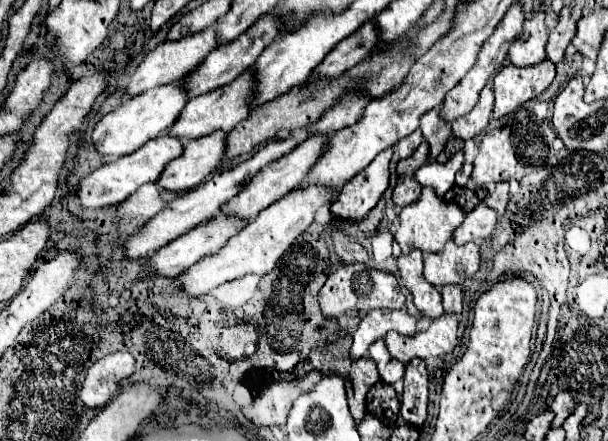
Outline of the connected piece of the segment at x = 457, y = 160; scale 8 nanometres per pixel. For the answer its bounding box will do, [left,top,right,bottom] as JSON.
[416,150,464,196]

